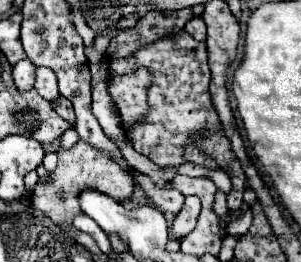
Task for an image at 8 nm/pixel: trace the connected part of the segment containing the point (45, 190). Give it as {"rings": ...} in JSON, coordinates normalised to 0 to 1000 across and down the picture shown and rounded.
{"rings":[[[259,534],[239,565],[193,565],[186,573],[193,595],[193,634],[179,656],[166,656],[166,687],[126,687],[113,725],[100,733],[100,786],[113,802],[133,802],[146,824],[159,824],[206,885],[206,901],[246,931],[252,916],[233,901],[233,878],[246,870],[246,832],[259,817],[272,817],[266,802],[266,733],[279,725],[326,725],[332,740],[352,740],[365,756],[379,756],[385,771],[425,763],[439,725],[445,725],[445,687],[432,672],[425,649],[399,641],[379,611],[365,611],[359,595],[339,595],[339,580],[326,580],[319,565],[299,565],[286,542]]]}

